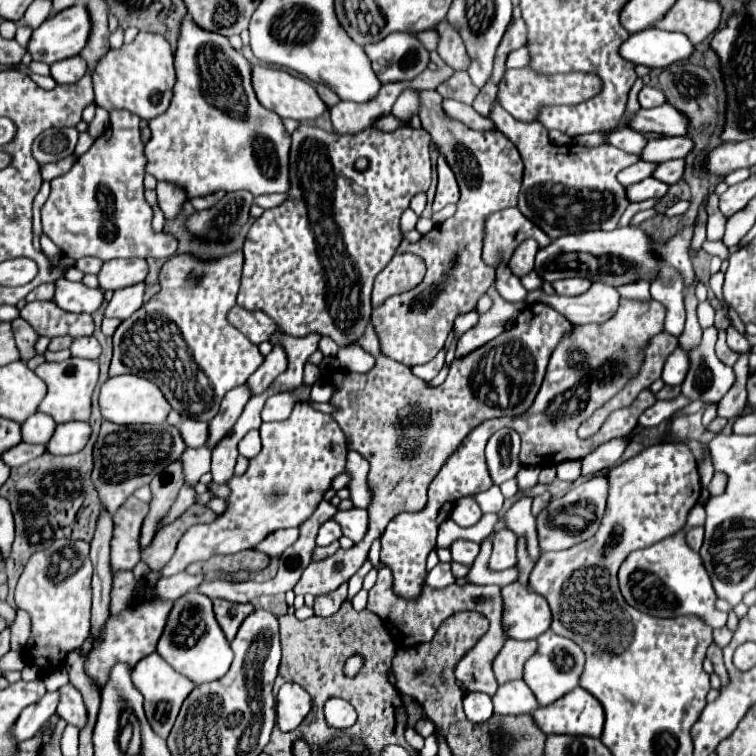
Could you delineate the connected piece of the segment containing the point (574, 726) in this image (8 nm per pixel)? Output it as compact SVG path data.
M575 688L571 692L567 692L565 696L561 696L559 700L555 700L553 704L547 706L539 706L533 712L535 724L545 732L545 734L581 734L581 736L593 736L599 738L603 732L603 708L597 702L597 698L593 698L587 690L583 688Z

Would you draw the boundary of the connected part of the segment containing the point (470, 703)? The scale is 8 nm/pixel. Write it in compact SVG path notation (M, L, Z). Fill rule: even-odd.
M471 692L463 698L463 708L465 714L471 722L485 722L493 716L493 704L491 704L491 696L483 694L483 692Z

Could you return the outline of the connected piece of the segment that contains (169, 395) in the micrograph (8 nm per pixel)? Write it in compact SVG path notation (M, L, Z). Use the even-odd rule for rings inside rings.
M235 252L231 256L225 256L225 258L219 258L219 260L213 260L213 262L201 262L201 260L195 260L193 256L189 254L179 254L175 258L171 258L163 268L161 268L161 274L159 274L159 280L161 280L161 290L159 294L155 294L149 302L145 302L131 318L127 318L125 322L121 322L121 326L117 328L117 332L113 334L113 360L111 360L111 368L109 368L109 376L119 376L119 374L135 374L135 376L145 376L147 380L153 380L153 384L159 386L159 390L163 392L163 396L169 400L171 408L177 410L181 414L181 418L191 418L191 420L211 420L217 412L219 412L219 404L223 400L223 396L239 386L239 384L245 384L247 378L261 366L263 362L263 356L259 352L259 348L249 342L237 328L233 328L229 322L227 322L227 312L235 306L235 298L237 298L237 292L239 292L239 280L241 280L241 268L243 268L243 254L241 252Z

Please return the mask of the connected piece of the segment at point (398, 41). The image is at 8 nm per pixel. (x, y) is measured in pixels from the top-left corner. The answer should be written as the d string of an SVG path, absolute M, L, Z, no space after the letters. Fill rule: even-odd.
M393 32L381 42L367 44L365 54L381 82L413 80L429 64L429 52L407 32Z

